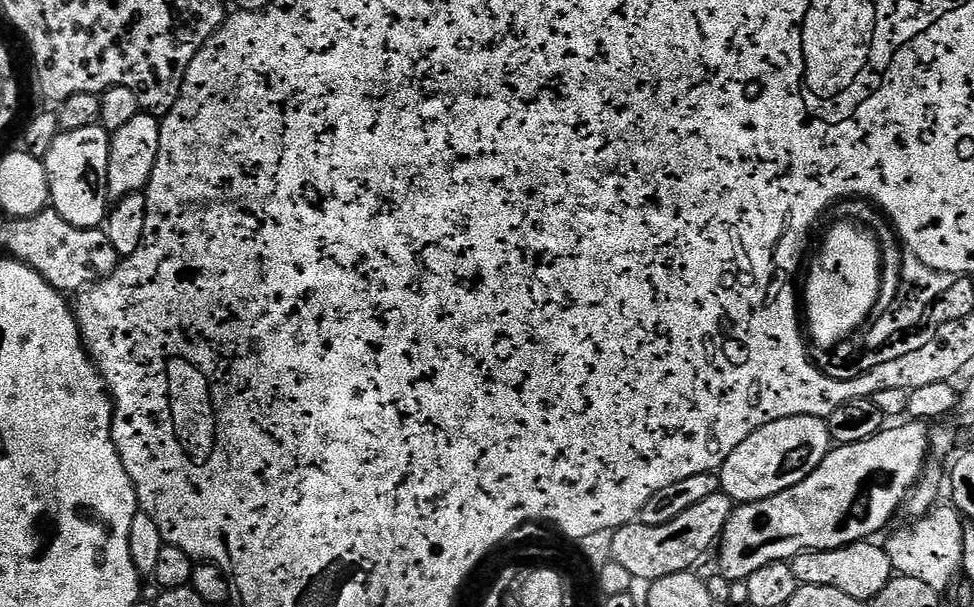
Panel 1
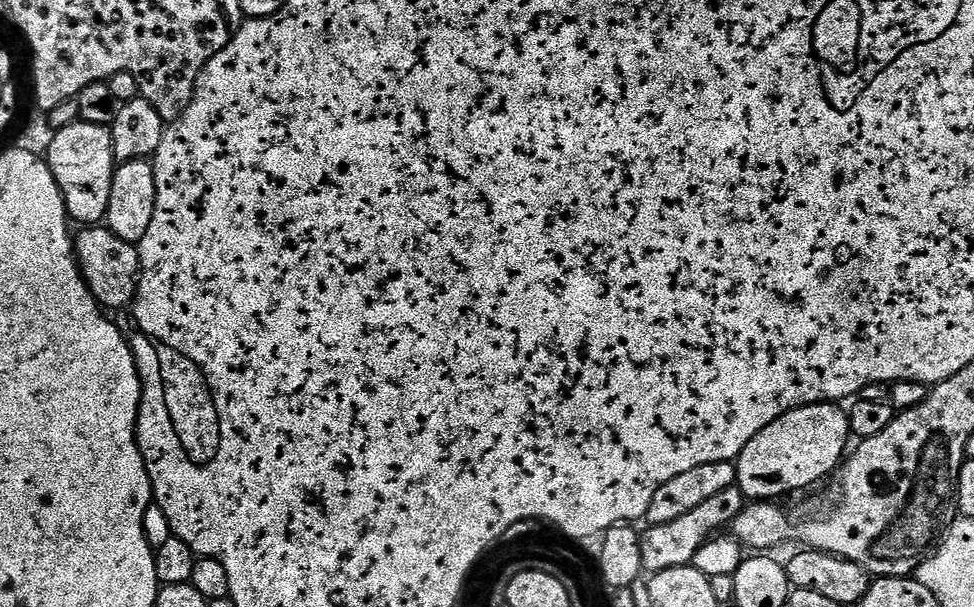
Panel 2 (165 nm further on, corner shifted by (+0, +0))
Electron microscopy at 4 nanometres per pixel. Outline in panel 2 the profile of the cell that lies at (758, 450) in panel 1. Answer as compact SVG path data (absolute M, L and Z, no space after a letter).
M839 403L807 404L801 408L791 408L786 414L779 416L766 430L758 430L750 442L742 450L742 454L736 457L736 483L742 489L745 497L752 502L772 502L776 496L784 496L787 492L796 492L799 488L808 488L811 484L819 482L823 476L828 476L841 467L846 453L849 451L850 422L848 413Z

